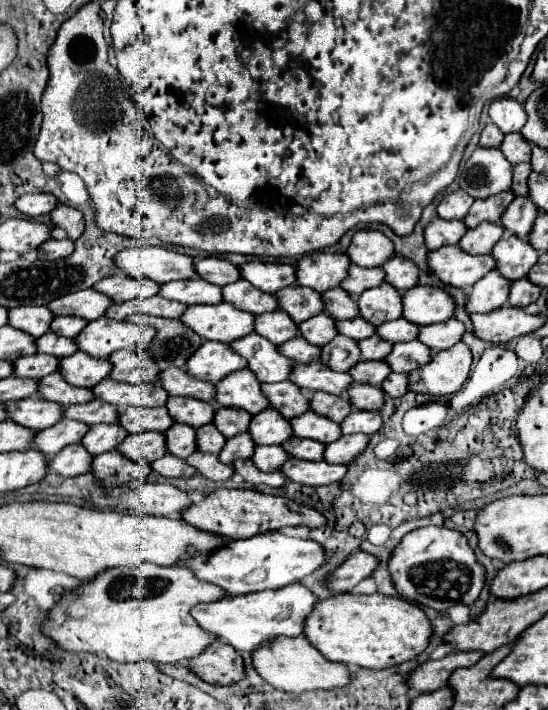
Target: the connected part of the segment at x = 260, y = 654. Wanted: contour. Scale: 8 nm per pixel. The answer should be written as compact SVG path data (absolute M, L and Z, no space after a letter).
M295 636L295 640L271 640L271 644L263 644L263 648L257 648L253 654L253 668L257 674L283 692L305 692L305 690L317 690L317 688L337 688L345 686L351 680L351 672L341 662L331 662L319 654L305 636Z

